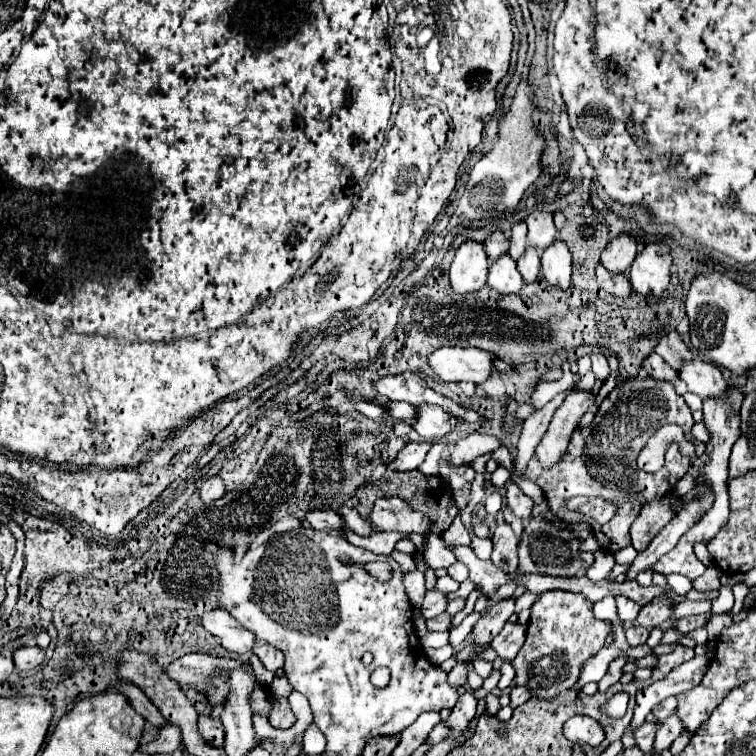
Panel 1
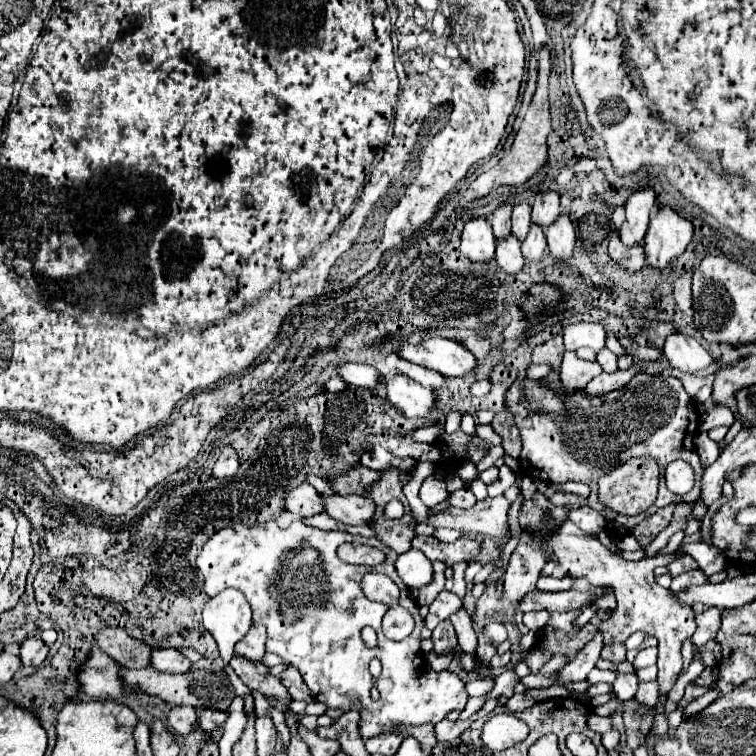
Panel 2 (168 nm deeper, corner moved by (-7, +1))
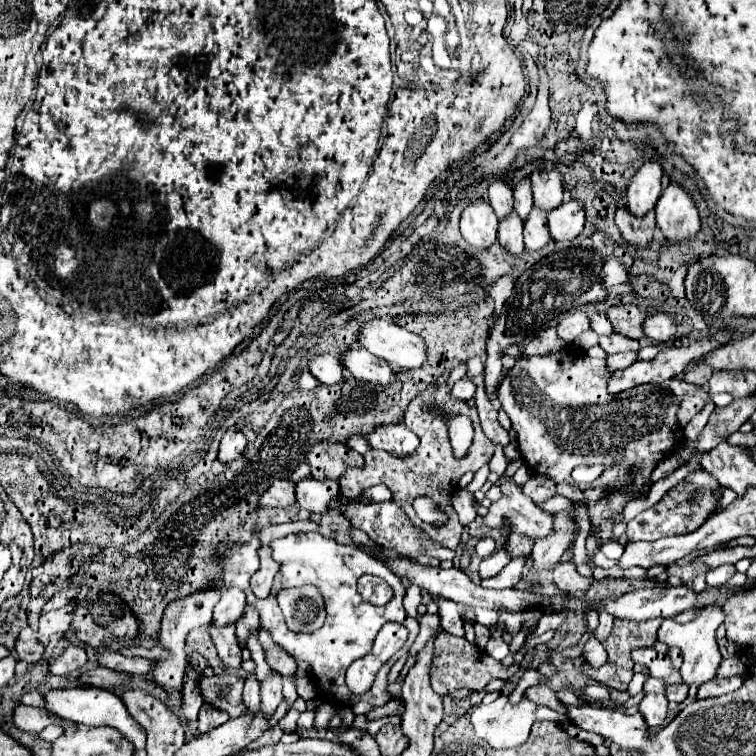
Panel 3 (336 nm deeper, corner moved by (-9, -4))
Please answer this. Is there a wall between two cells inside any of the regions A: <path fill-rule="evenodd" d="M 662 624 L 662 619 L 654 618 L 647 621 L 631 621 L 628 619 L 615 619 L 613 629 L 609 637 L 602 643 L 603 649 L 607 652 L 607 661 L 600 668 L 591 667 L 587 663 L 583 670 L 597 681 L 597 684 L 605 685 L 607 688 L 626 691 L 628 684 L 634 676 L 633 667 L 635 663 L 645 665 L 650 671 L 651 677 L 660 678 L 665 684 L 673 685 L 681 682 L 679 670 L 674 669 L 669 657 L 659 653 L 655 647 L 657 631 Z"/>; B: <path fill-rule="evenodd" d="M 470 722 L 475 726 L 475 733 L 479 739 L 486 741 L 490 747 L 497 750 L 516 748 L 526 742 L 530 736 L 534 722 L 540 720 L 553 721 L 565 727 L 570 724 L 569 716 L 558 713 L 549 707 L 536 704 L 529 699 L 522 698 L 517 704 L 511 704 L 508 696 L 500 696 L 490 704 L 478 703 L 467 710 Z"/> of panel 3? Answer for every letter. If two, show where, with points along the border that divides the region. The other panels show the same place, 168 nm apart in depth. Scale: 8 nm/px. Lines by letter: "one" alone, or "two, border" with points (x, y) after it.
A: two, border (654, 646), (635, 647), (630, 652), (631, 660), (634, 663)
B: one

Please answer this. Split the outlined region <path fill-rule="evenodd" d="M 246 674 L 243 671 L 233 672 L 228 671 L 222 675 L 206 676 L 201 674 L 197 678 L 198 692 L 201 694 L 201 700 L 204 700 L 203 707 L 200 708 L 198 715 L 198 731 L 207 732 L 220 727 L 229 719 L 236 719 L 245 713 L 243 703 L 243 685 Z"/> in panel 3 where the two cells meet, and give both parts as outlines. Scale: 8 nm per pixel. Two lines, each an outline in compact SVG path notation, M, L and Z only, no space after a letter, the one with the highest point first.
M228 671L222 675L197 678L198 692L204 704L228 713L231 719L241 717L245 713L243 703L243 685L246 674L243 671Z
M203 704L198 715L198 731L207 732L220 727L224 722L229 721L228 713L221 712L220 709L212 708L212 706Z

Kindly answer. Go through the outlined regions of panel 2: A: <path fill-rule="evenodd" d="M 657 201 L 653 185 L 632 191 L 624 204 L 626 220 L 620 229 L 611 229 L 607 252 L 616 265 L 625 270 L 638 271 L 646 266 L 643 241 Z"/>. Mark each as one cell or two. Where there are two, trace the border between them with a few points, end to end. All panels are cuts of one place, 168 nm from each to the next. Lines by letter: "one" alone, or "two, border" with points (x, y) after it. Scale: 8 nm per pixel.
A: two, border (619, 230), (618, 235), (624, 244), (630, 246), (642, 243)

